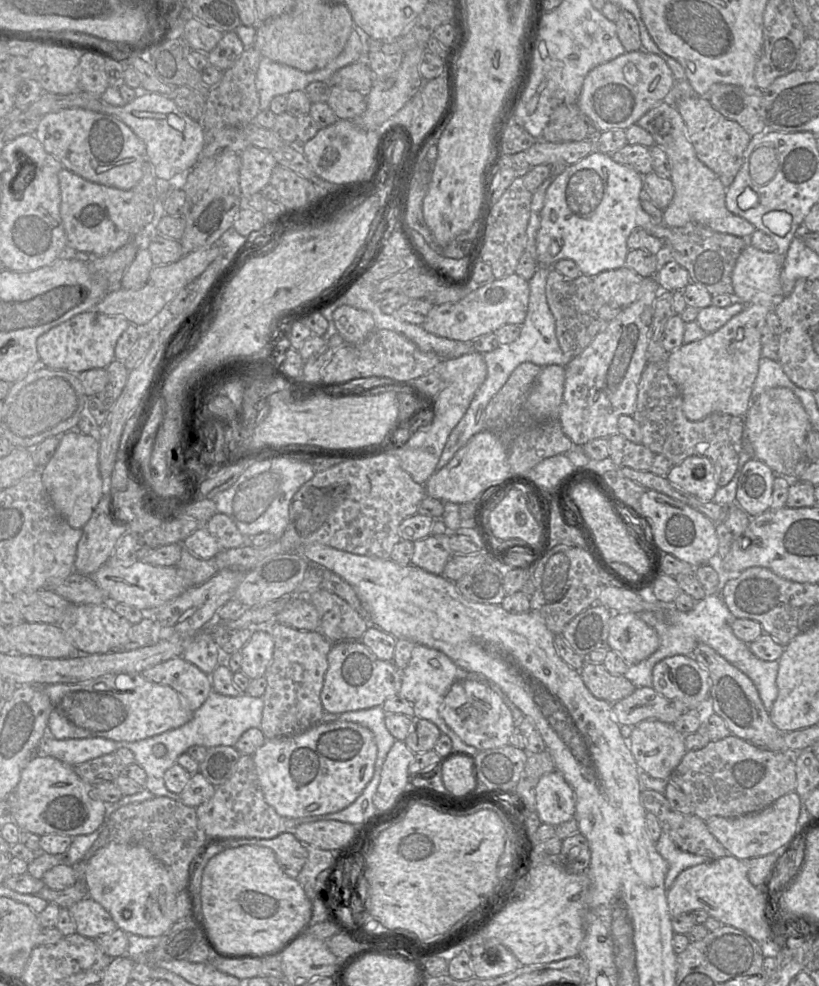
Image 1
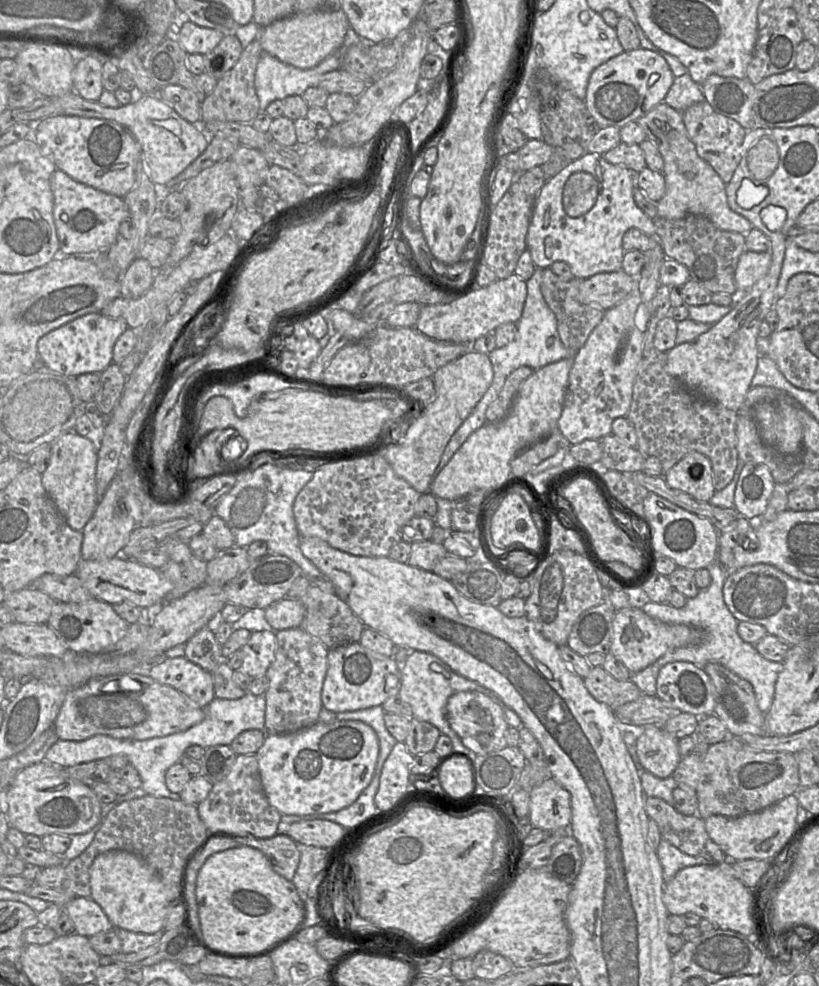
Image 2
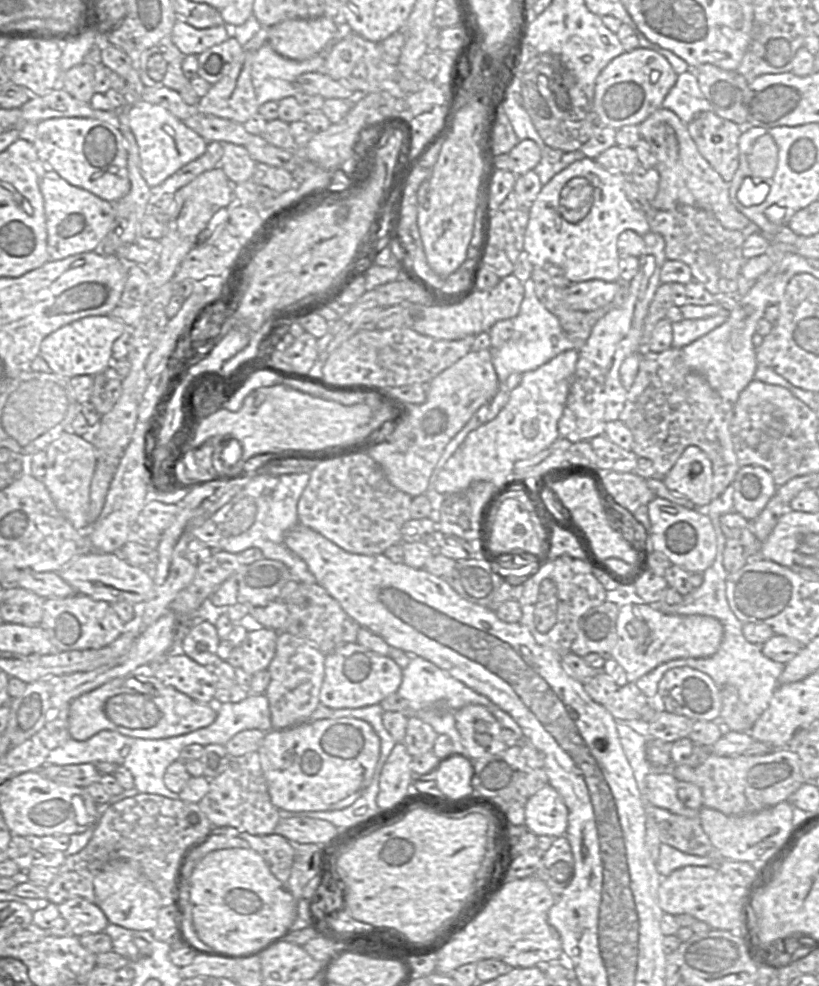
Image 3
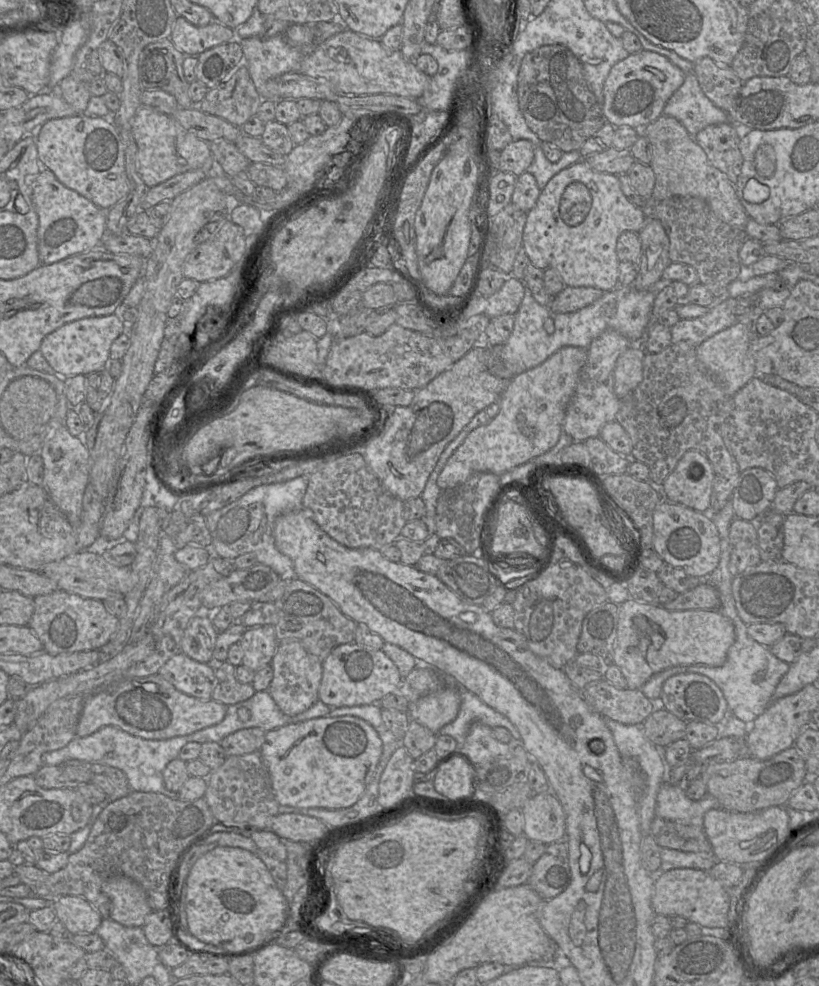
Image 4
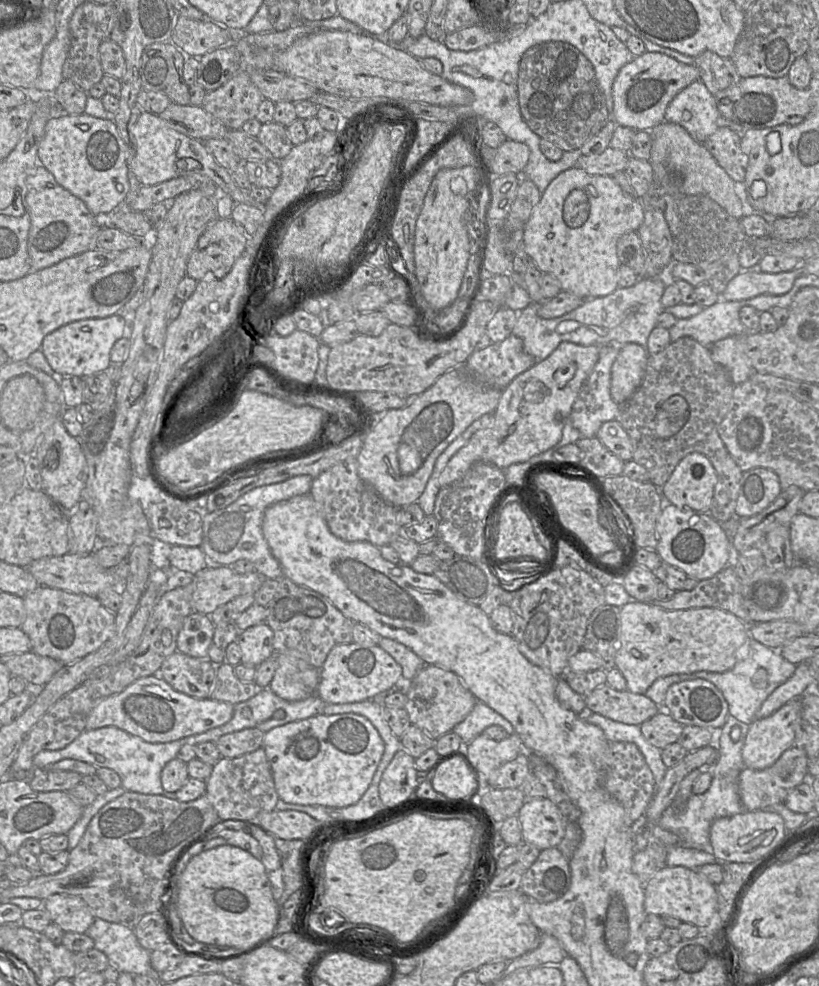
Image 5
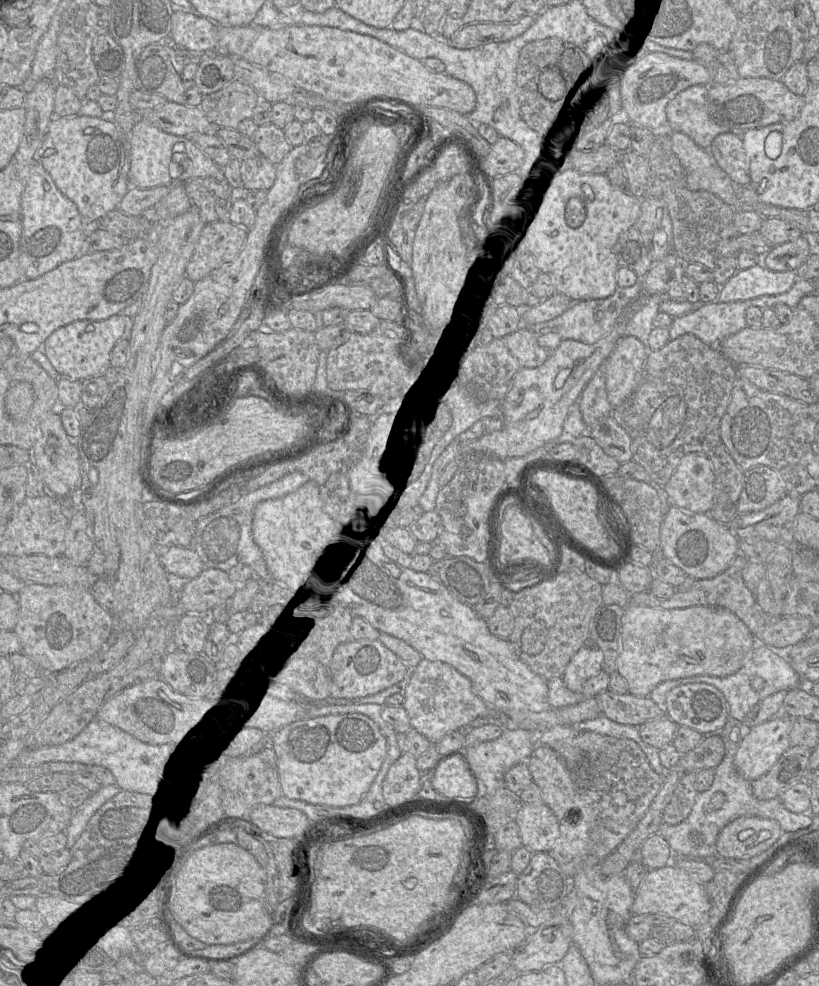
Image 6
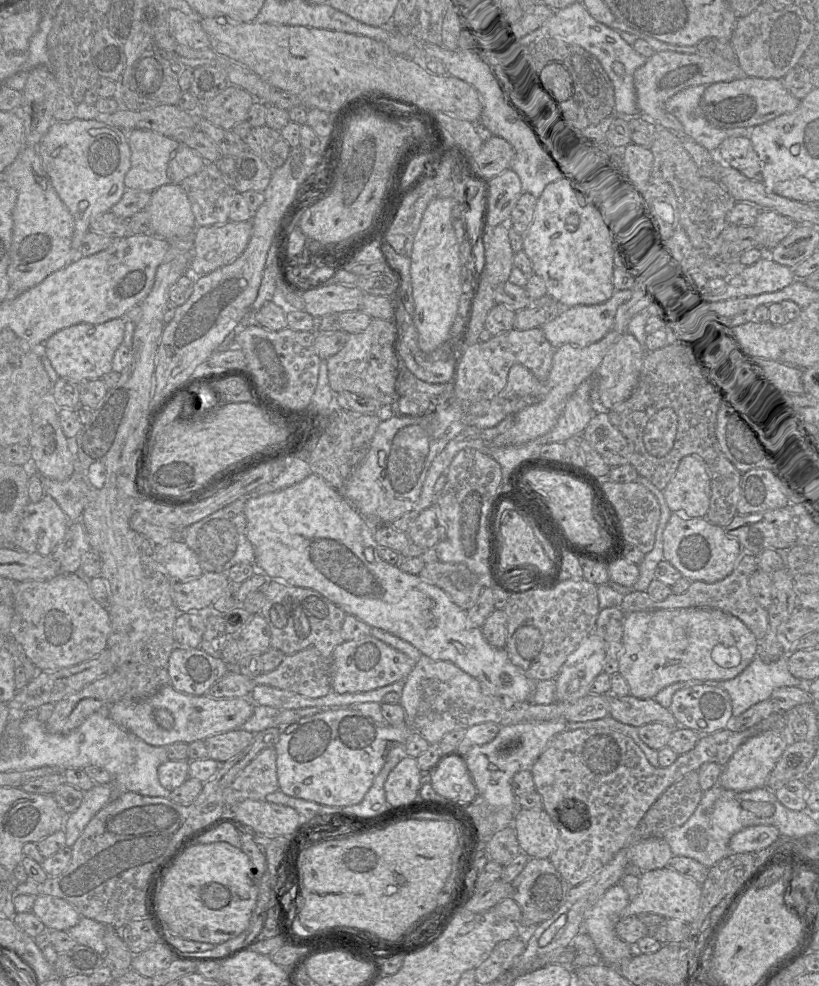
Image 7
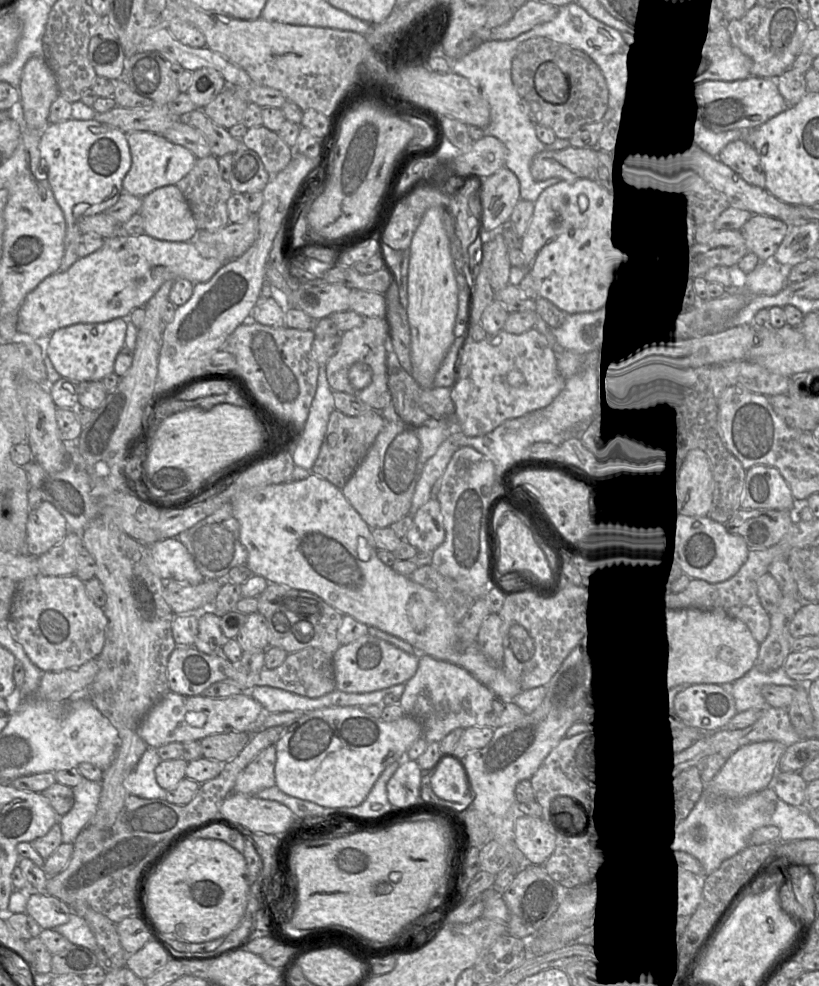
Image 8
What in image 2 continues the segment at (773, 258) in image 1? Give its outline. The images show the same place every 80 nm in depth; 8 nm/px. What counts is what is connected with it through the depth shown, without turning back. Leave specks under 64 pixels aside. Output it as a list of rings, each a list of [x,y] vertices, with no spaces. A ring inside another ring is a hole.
[[[744,251],[735,270],[737,291],[748,291],[757,281],[764,277],[770,269],[772,256],[770,251]]]

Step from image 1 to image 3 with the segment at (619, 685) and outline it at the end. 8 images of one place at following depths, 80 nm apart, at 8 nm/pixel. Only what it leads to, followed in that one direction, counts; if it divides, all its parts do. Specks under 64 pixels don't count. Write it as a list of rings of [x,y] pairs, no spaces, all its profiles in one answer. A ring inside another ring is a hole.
[[[599,671],[594,677],[583,683],[587,694],[596,702],[605,707],[616,720],[639,720],[643,707],[652,702],[636,686],[628,682],[623,686],[617,685],[604,671]]]

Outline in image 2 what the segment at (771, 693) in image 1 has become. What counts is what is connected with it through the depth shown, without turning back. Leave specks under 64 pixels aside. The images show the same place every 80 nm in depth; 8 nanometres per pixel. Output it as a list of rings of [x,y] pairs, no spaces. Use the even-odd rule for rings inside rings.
[[[718,550],[717,559],[709,564],[706,569],[711,576],[710,585],[705,589],[700,589],[694,598],[688,598],[682,608],[674,608],[668,603],[651,601],[641,608],[648,616],[663,623],[692,626],[702,631],[700,642],[670,649],[645,669],[631,673],[630,681],[640,689],[642,694],[654,696],[656,695],[657,676],[664,665],[676,661],[685,661],[704,668],[706,664],[715,662],[748,681],[753,687],[758,708],[761,712],[767,713],[774,699],[775,685],[778,675],[783,670],[783,663],[772,662],[763,658],[754,645],[744,642],[738,635],[738,621],[732,615],[723,599],[723,585],[728,574],[721,566]]]

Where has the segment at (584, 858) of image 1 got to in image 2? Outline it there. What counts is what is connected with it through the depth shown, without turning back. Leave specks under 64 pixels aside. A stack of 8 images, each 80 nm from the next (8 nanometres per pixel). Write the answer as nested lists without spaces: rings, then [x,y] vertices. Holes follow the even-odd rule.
[[[567,835],[552,847],[550,861],[545,868],[531,870],[545,870],[554,877],[572,885],[582,867],[582,851],[578,841]]]

